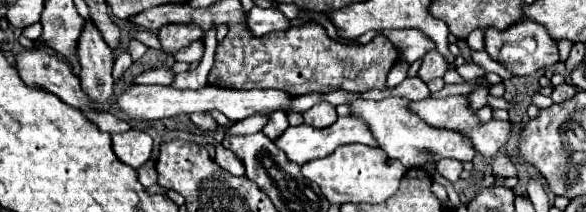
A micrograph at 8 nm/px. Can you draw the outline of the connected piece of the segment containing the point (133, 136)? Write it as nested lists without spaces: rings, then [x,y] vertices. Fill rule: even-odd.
[[[129,129],[125,133],[113,135],[113,151],[115,155],[131,165],[133,169],[139,169],[143,163],[149,161],[153,149],[153,139],[145,131]]]

